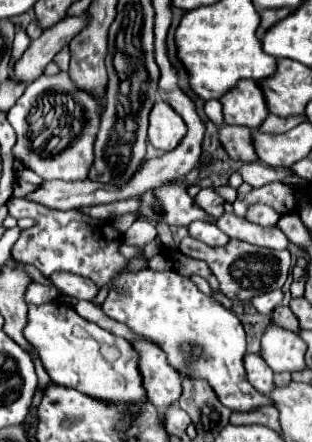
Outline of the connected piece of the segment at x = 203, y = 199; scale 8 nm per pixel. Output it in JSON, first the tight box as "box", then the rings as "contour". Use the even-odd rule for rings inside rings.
{"box":[193,187,223,219],"contour":[[[211,187],[201,189],[201,191],[195,195],[193,201],[195,201],[195,205],[197,205],[199,209],[203,209],[209,217],[213,217],[213,219],[221,217],[221,211],[223,211],[223,199],[221,199]]]}

